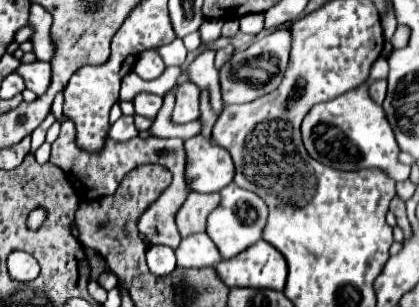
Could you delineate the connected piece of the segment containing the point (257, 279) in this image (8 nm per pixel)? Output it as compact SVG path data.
M258 241L254 245L250 245L248 249L244 249L242 253L238 253L236 257L230 259L222 259L216 265L218 277L228 285L228 287L264 287L264 289L276 289L282 291L286 285L286 261L280 255L280 251L276 251L270 243L266 241Z

